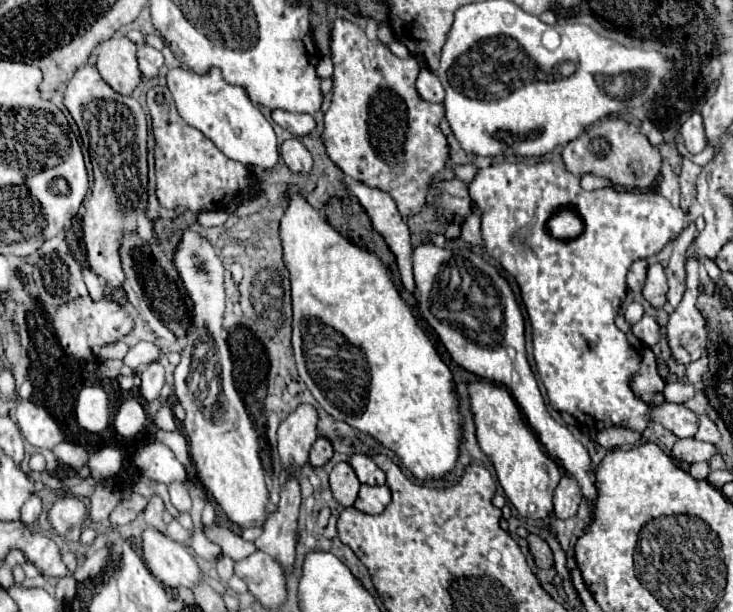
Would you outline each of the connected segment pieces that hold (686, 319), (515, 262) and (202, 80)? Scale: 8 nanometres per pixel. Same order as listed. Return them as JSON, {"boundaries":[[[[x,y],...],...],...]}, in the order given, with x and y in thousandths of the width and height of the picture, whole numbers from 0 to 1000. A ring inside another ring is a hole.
{"boundaries":[[[[950,423],[936,426],[939,472],[909,528],[914,577],[922,587],[922,593],[930,596],[952,590],[963,570],[963,525],[958,521],[958,511],[950,505],[950,482],[955,475],[952,436],[955,426]]],[[[753,263],[677,266],[652,276],[641,299],[641,319],[658,342],[658,391],[663,413],[674,420],[709,469],[712,495],[726,531],[731,603],[745,632],[750,662],[764,675],[786,681],[802,704],[843,694],[876,708],[884,698],[879,678],[887,665],[870,655],[857,626],[873,600],[873,580],[838,531],[838,518],[854,485],[854,446],[859,433],[906,407],[914,391],[925,387],[939,371],[944,361],[941,351],[930,338],[917,338],[892,312],[859,315],[835,306],[797,312],[791,306],[791,289],[783,289],[772,273]],[[769,335],[786,335],[789,351],[799,364],[799,377],[780,394],[761,394],[745,377],[745,364],[753,348],[759,348],[759,338]]],[[[240,109],[229,116],[226,132],[246,191],[259,208],[267,208],[284,227],[289,227],[292,237],[308,257],[355,279],[377,273],[382,253],[379,253],[379,234],[371,204],[363,198],[355,178],[338,162],[338,152],[327,139],[317,139],[306,132],[303,116],[297,109],[286,109],[278,123],[265,119],[259,113]]]]}

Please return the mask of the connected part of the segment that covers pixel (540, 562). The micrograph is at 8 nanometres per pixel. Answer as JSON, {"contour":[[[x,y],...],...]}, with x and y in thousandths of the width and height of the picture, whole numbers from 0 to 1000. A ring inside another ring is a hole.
{"contour":[[[720,874],[720,894],[729,910],[729,920],[734,930],[750,930],[756,926],[756,910],[748,894],[748,887],[737,874]]]}

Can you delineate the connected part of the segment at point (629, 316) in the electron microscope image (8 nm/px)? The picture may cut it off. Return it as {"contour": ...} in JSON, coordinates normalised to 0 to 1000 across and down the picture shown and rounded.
{"contour":[[[859,495],[857,505],[851,508],[851,521],[854,521],[857,531],[865,531],[868,525],[873,525],[876,515],[879,515],[879,505],[876,505],[873,495]]]}

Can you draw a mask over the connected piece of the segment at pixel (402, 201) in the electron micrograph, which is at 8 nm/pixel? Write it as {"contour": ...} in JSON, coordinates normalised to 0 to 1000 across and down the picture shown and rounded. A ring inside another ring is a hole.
{"contour":[[[456,31],[450,47],[450,87],[456,103],[453,119],[453,168],[442,191],[442,237],[447,257],[480,292],[527,312],[543,335],[548,355],[559,355],[576,345],[581,335],[581,315],[598,279],[606,276],[611,263],[611,234],[600,214],[600,194],[606,191],[606,175],[598,168],[578,165],[568,149],[568,126],[573,119],[570,100],[565,93],[540,93],[521,67],[505,67],[486,38],[475,31]]]}

